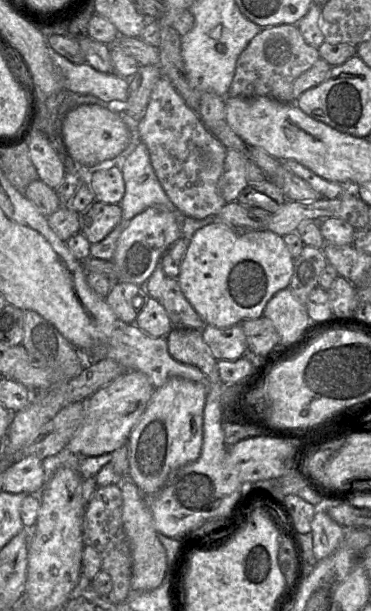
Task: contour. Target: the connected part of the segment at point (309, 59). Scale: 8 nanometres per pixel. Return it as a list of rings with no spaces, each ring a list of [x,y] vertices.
[[[294,24],[261,28],[239,55],[227,96],[265,96],[280,102],[294,102],[292,85],[295,79],[320,59],[318,49],[309,45]]]

